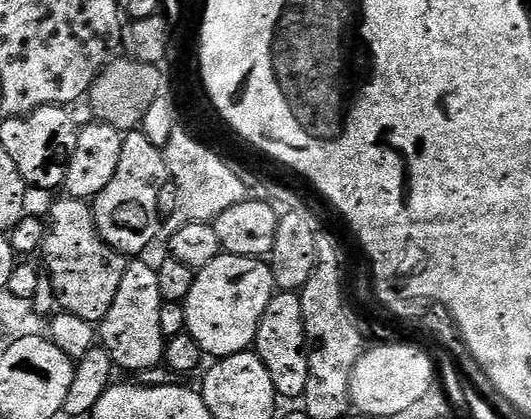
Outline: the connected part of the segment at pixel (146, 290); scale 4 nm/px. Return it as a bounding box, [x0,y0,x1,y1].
[98,258,166,374]

